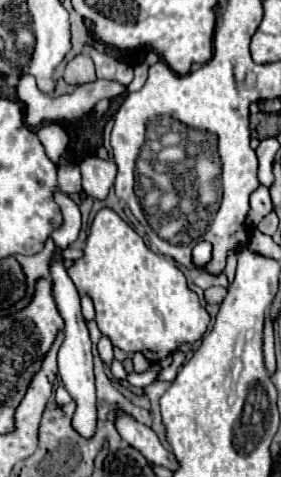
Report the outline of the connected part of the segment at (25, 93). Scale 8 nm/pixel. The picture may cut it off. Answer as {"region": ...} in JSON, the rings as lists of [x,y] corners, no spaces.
{"region":[[[19,75],[19,81],[17,81],[17,97],[21,99],[23,107],[25,107],[25,123],[27,125],[41,125],[43,121],[79,121],[83,115],[91,113],[95,103],[99,99],[111,99],[111,97],[117,97],[125,91],[123,85],[115,83],[115,81],[107,81],[107,79],[95,79],[95,81],[89,81],[89,83],[81,83],[75,87],[75,91],[71,93],[63,93],[59,97],[51,97],[43,91],[39,91],[37,83],[35,83],[35,77],[33,75]]]}

